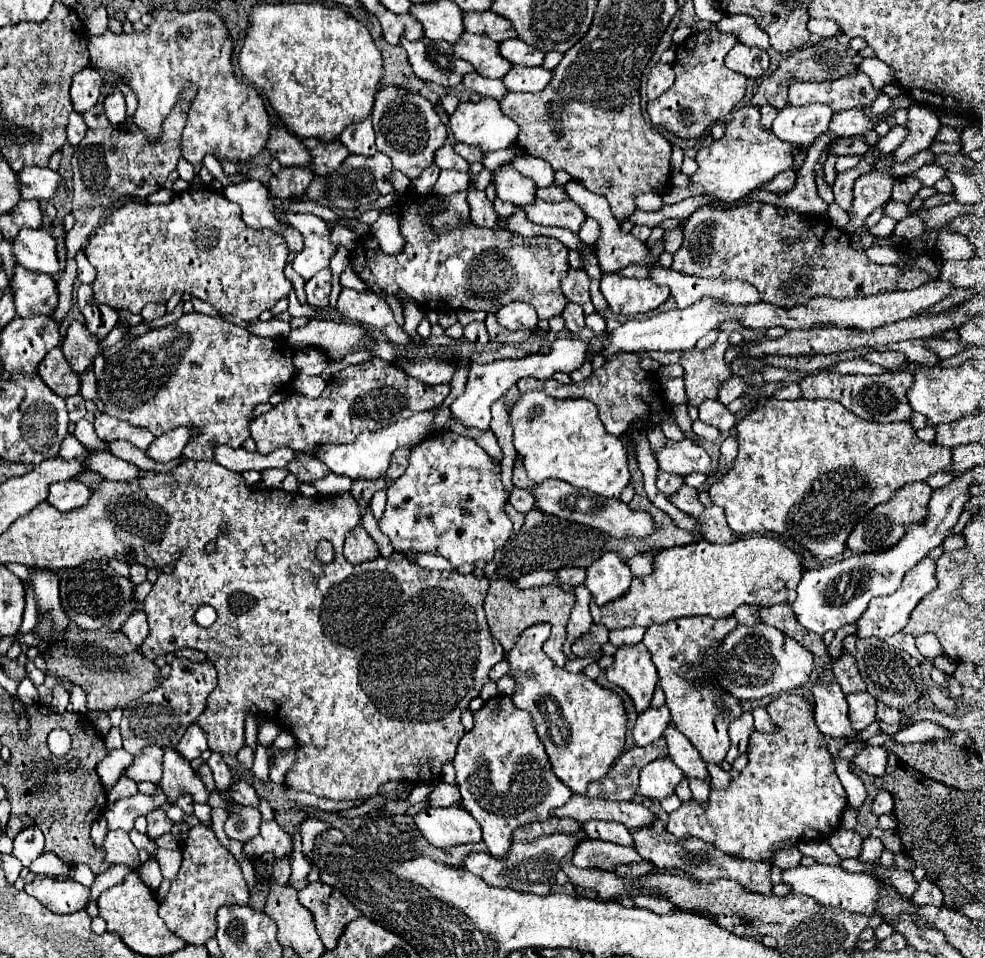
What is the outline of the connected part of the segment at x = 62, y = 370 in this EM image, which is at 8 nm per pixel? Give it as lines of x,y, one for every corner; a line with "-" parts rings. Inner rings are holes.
54,348
46,354
42,364
38,366
38,376
54,390
58,396
68,398
80,392
80,378
70,372
70,366
60,348

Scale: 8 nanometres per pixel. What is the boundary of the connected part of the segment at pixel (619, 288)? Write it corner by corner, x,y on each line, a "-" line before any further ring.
618,274
602,276
600,290
606,302
610,304
610,310
622,316
646,314
664,304
670,296
670,288
656,286
648,278
646,280
620,278

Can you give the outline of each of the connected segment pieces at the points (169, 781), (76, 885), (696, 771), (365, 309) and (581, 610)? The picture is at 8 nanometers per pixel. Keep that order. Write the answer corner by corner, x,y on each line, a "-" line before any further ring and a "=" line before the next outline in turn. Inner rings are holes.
164,748
164,774
162,774
162,788
168,796
168,802
174,802
176,796
188,792
192,794
194,802
208,802
210,792
206,790
204,782
196,778
190,762
180,756
174,748
=
36,876
26,884
26,892
34,894
40,904
58,914
70,914
78,908
86,908
90,890
72,878
=
670,724
664,730
664,740
668,744
670,758
674,760
674,764
678,764
678,768
686,776
708,778
708,770
706,770
706,764
704,764
700,752
694,748
694,744
690,744
690,740
674,724
=
342,288
336,304
336,312
356,324
366,324
378,328
392,342
406,346
408,334
394,322
390,306
372,292
356,292
350,288
=
579,585
574,588
573,593
576,596
576,604
572,609
572,616
568,620
568,628
566,628
566,632
568,632
568,638
564,642
564,654
566,656
572,654
572,650
570,650
572,642
578,636
586,634
590,630
590,626
592,626
592,618
590,618
589,611
589,603
591,601
589,590
585,585

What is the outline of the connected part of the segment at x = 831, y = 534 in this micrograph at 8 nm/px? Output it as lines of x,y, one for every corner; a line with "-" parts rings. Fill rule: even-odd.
770,398
766,404
750,410
748,416
736,424
736,434
738,434
738,456
734,460
732,470
720,482
710,486
712,504
724,508
728,526
736,534
766,534
766,532
786,534
792,542
796,542
798,546
808,550
818,562
830,562
834,558
838,558
846,550
846,538
850,536
854,526
872,508
876,508
878,504
888,502
890,496
894,496
902,486
912,484
912,482
924,482
930,474
936,474
936,472
948,472
952,468
952,464
954,464
952,448
944,448
944,446
940,446
936,442
922,442
916,436
916,430
908,420
906,422
890,422
890,424
878,424
878,422
862,420
856,414
852,414
850,410
846,410
840,402
834,402
834,400
806,400
806,398
776,400
776,398

